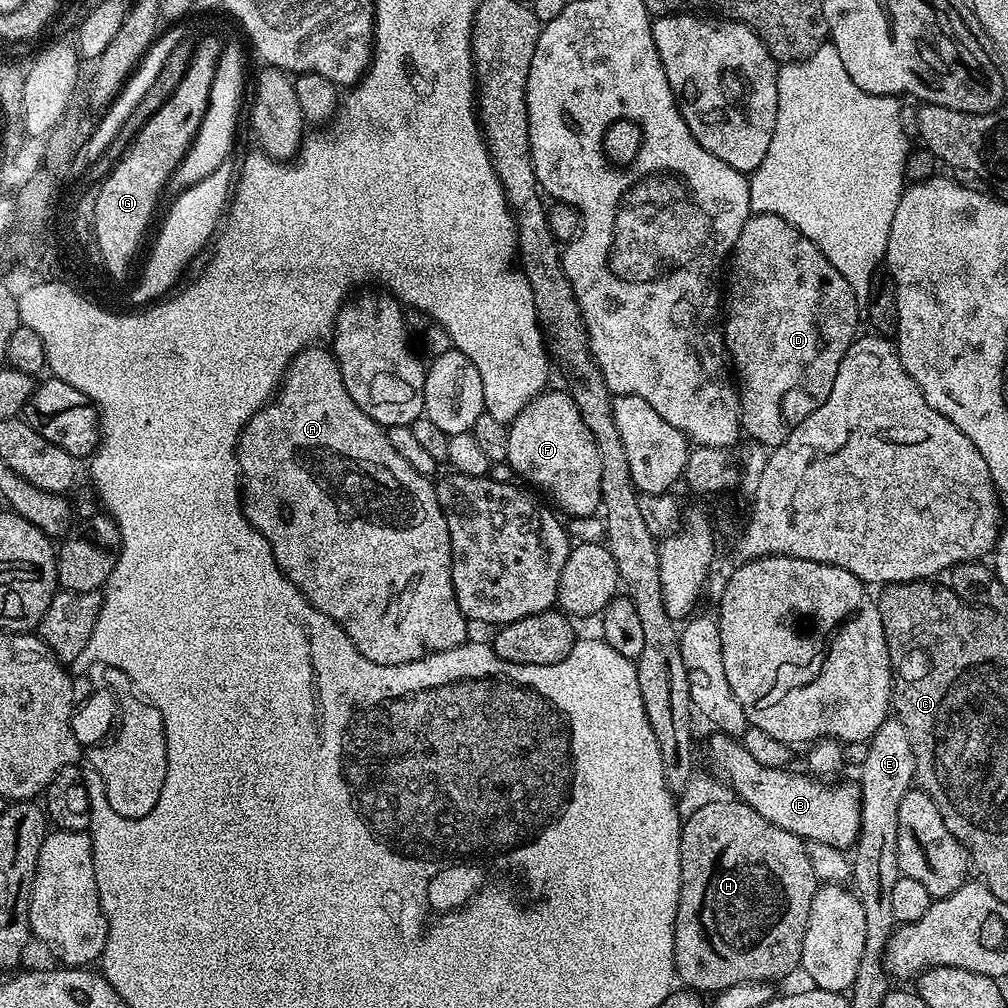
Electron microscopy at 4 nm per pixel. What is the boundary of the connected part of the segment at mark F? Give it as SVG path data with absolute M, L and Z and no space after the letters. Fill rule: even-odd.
M545 390L541 392L530 403L524 405L524 409L508 424L508 459L506 464L507 467L512 467L522 479L529 480L533 484L531 487L537 493L545 492L553 500L551 503L565 517L595 516L602 508L600 503L602 457L598 455L594 434L590 434L586 422L582 422L582 414L578 414L578 406L574 406L574 398L570 398L567 391L559 391Z

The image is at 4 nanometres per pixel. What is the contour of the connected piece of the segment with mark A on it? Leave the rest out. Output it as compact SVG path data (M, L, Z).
M313 346L305 348L294 357L274 398L258 409L240 432L240 440L236 444L236 457L242 473L244 516L260 531L262 538L270 542L270 550L274 554L276 565L315 608L322 610L322 614L334 618L334 622L343 626L354 646L366 658L370 658L370 662L379 664L414 662L423 656L450 650L469 639L470 624L460 613L452 585L450 530L446 530L446 518L438 502L436 485L429 477L418 474L418 470L414 470L414 466L410 466L410 462L406 462L406 458L402 458L402 454L394 450L382 425L371 420L357 406L354 398L350 398L340 373L340 363L329 349L327 352L324 346Z

